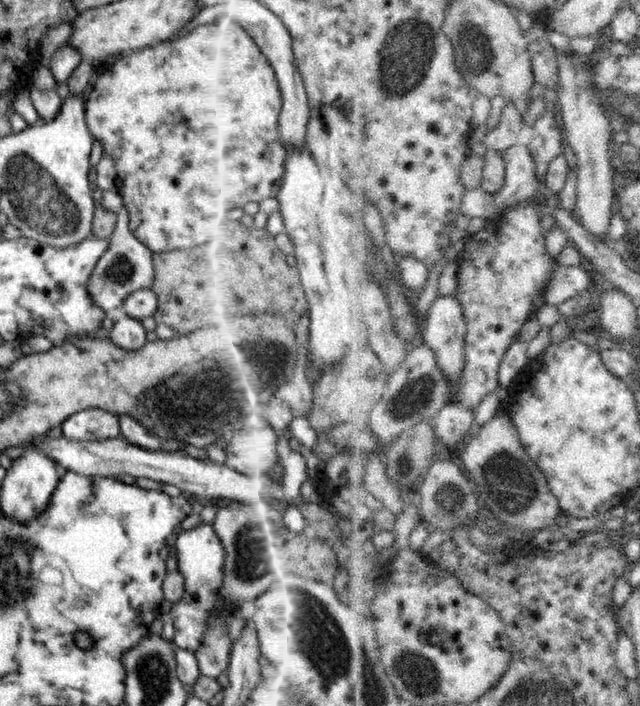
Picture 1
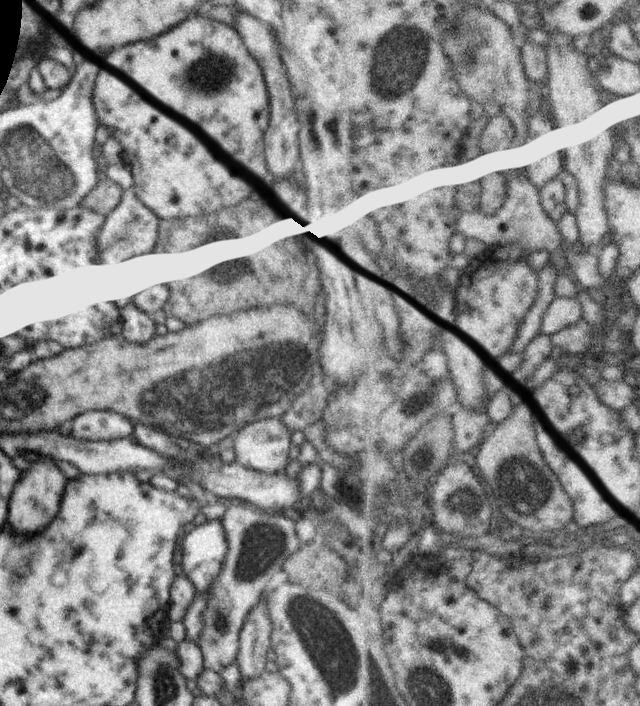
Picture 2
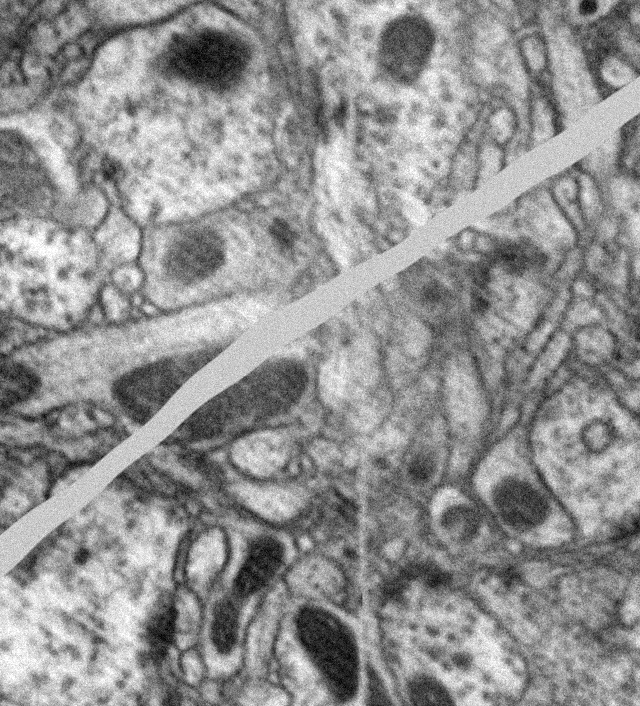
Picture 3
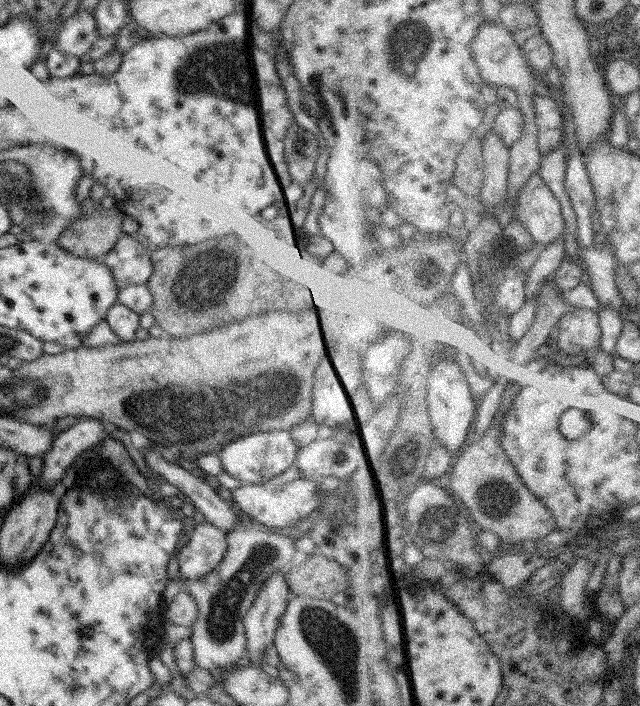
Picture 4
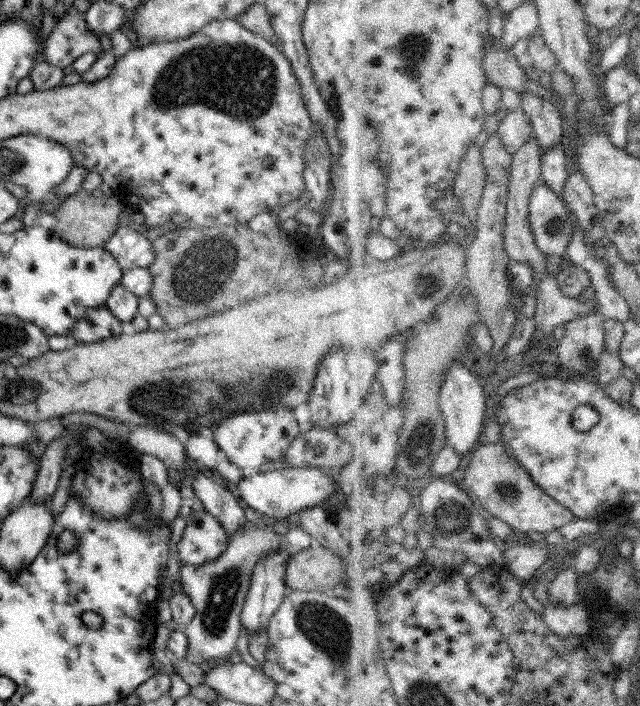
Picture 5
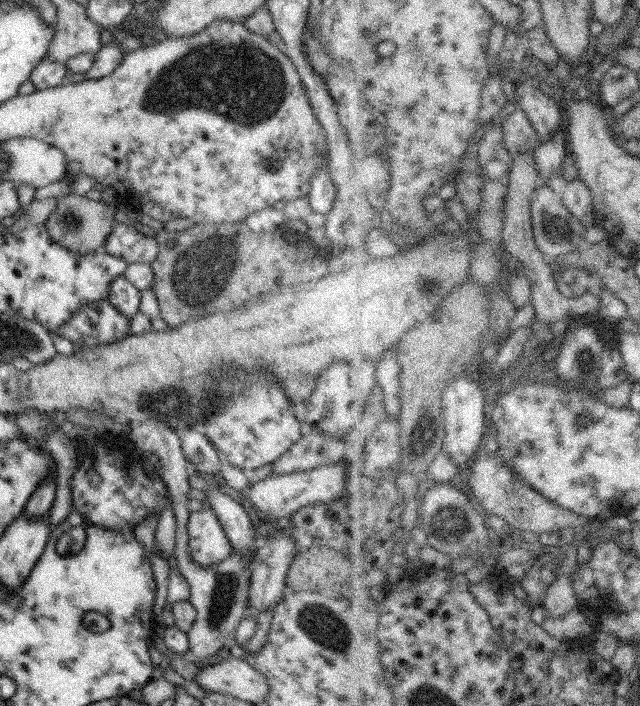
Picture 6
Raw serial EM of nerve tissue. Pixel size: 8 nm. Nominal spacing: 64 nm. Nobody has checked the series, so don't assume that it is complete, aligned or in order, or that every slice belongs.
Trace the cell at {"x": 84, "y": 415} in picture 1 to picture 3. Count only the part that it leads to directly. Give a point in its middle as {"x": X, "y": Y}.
{"x": 77, "y": 420}

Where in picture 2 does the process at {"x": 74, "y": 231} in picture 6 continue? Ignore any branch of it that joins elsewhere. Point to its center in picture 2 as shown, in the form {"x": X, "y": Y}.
{"x": 105, "y": 196}

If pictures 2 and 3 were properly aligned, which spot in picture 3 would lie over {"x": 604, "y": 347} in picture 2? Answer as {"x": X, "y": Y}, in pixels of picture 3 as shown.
{"x": 623, "y": 346}

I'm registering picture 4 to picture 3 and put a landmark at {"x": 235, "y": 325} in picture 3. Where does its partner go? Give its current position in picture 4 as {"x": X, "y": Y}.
{"x": 246, "y": 354}

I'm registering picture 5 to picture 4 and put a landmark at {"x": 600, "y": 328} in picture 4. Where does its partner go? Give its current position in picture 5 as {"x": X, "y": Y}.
{"x": 603, "y": 330}

